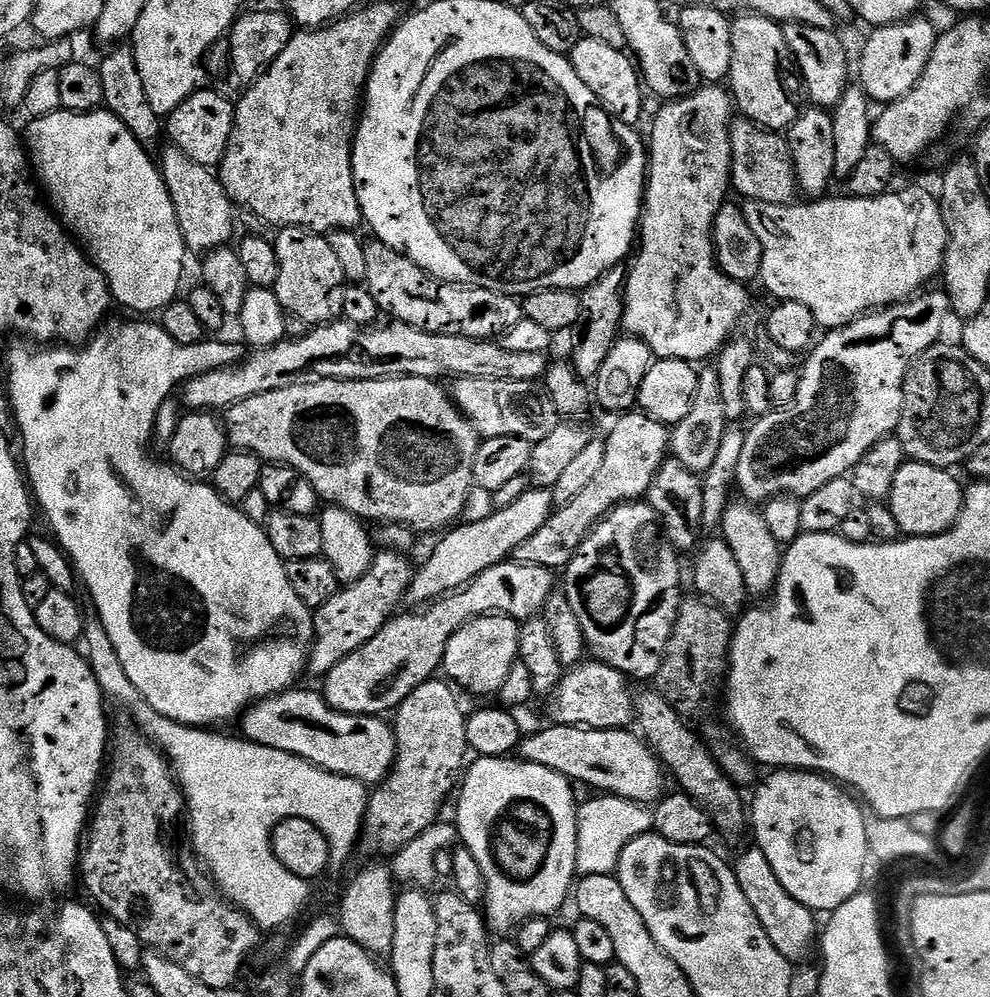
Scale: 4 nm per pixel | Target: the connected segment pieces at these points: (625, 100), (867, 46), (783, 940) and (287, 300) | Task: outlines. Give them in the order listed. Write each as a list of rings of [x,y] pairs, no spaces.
[[[584,36],[578,46],[574,46],[570,59],[578,78],[590,86],[597,104],[621,125],[636,126],[644,116],[646,85],[635,59],[627,51],[613,50],[611,46],[605,46],[589,36]]]
[[[913,18],[903,20],[901,24],[891,24],[885,28],[877,28],[871,34],[872,37],[864,44],[864,53],[860,56],[860,80],[859,87],[868,95],[869,101],[880,103],[880,106],[893,104],[895,100],[901,100],[922,78],[922,70],[926,70],[926,62],[930,62],[930,54],[934,54],[938,28],[935,28],[928,20]]]
[[[749,846],[740,857],[734,860],[734,871],[738,878],[738,886],[742,886],[742,894],[746,894],[746,902],[750,902],[750,910],[758,914],[758,922],[762,922],[762,930],[766,930],[766,938],[778,946],[778,954],[788,960],[799,962],[803,956],[812,952],[812,943],[818,940],[817,917],[811,908],[802,906],[790,894],[786,894],[786,886],[778,882],[774,874],[774,866],[766,862],[766,854],[755,846]]]
[[[282,228],[275,233],[274,243],[280,263],[274,291],[285,313],[302,318],[310,326],[337,323],[344,315],[342,298],[346,281],[328,239],[307,228]]]

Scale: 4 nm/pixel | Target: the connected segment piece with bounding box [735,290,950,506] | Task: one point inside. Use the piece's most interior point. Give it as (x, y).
(849, 397)

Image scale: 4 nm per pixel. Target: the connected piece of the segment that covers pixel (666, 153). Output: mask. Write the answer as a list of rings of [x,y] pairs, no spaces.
[[[701,86],[689,96],[669,100],[660,107],[664,108],[656,112],[656,121],[652,124],[652,141],[649,139],[646,144],[648,178],[644,211],[638,229],[638,251],[631,261],[632,269],[627,269],[624,281],[622,328],[629,337],[646,342],[653,357],[708,362],[733,339],[737,331],[735,328],[748,312],[749,289],[720,272],[716,266],[716,250],[712,246],[714,218],[726,203],[727,196],[724,195],[730,192],[732,179],[731,127],[734,101],[723,87]]]

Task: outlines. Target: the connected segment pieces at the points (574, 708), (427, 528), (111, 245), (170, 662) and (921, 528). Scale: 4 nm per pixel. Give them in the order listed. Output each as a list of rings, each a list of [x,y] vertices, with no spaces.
[[[595,658],[571,665],[550,697],[551,719],[557,724],[582,728],[627,729],[634,720],[634,692],[633,689],[628,689],[628,684],[630,685],[629,677],[623,672],[608,664],[601,664]]]
[[[391,376],[385,380],[314,380],[307,384],[295,384],[289,388],[270,390],[266,394],[246,398],[246,402],[238,402],[234,407],[227,409],[222,423],[225,432],[228,433],[229,445],[233,449],[252,452],[269,464],[285,464],[298,470],[298,474],[302,474],[308,479],[310,486],[314,486],[314,490],[325,505],[346,510],[365,522],[380,520],[379,522],[402,524],[417,533],[436,532],[439,528],[444,530],[455,525],[464,515],[468,495],[474,487],[472,467],[478,447],[478,437],[474,426],[469,420],[464,419],[464,415],[452,401],[451,395],[445,389],[443,392],[440,386],[435,380],[417,376]]]
[[[61,110],[50,114],[46,118],[32,120],[29,125],[28,136],[26,132],[26,151],[30,157],[31,167],[34,169],[35,179],[42,185],[43,191],[46,193],[47,203],[54,209],[60,223],[71,233],[76,243],[84,249],[85,256],[96,265],[96,269],[106,278],[108,288],[112,291],[113,301],[119,307],[121,304],[122,307],[129,308],[132,311],[129,313],[132,314],[140,314],[136,312],[156,311],[156,313],[159,313],[161,310],[167,308],[173,300],[177,299],[179,293],[176,291],[179,290],[180,279],[184,276],[184,256],[186,257],[186,249],[184,247],[180,223],[174,214],[174,202],[166,190],[166,182],[162,178],[157,161],[136,141],[134,134],[130,134],[130,130],[126,130],[126,126],[122,126],[122,122],[118,122],[118,118],[114,118],[114,114],[107,110],[81,112],[79,114]]]
[[[128,318],[132,320],[124,320],[121,324],[105,323],[93,335],[92,339],[87,341],[79,350],[72,346],[33,346],[31,343],[16,344],[8,352],[8,396],[12,399],[12,412],[16,415],[16,424],[20,427],[20,444],[24,447],[24,456],[22,452],[22,468],[26,473],[26,483],[30,489],[31,495],[34,497],[35,503],[44,511],[44,516],[48,519],[48,524],[52,527],[51,535],[54,537],[60,549],[67,554],[72,566],[76,570],[76,575],[88,587],[87,595],[96,604],[97,612],[101,616],[102,624],[106,628],[110,641],[114,644],[117,651],[118,659],[122,662],[122,670],[126,670],[126,678],[130,678],[130,682],[134,682],[134,686],[138,690],[141,700],[145,700],[150,707],[158,714],[162,714],[166,718],[170,718],[179,724],[189,724],[192,728],[207,729],[209,726],[220,726],[216,724],[224,724],[227,720],[239,717],[246,709],[256,704],[259,700],[264,700],[268,696],[275,696],[278,692],[287,692],[297,683],[296,680],[306,672],[308,663],[308,653],[312,646],[312,638],[314,629],[312,626],[313,609],[306,607],[302,602],[302,598],[298,598],[298,594],[294,594],[294,590],[290,587],[290,578],[286,578],[286,570],[284,569],[285,561],[280,559],[278,553],[274,550],[274,546],[268,541],[268,533],[263,527],[254,522],[250,522],[250,518],[244,516],[243,511],[235,504],[229,504],[223,500],[208,482],[197,482],[195,479],[189,478],[183,472],[177,470],[171,463],[159,464],[156,460],[148,457],[148,448],[152,444],[152,431],[156,425],[158,418],[158,406],[162,406],[162,402],[166,402],[173,395],[172,392],[181,387],[185,380],[191,380],[193,376],[202,374],[204,371],[213,372],[219,368],[231,368],[234,364],[239,364],[245,359],[246,348],[243,343],[223,344],[222,341],[216,340],[220,338],[212,338],[207,343],[195,344],[194,346],[182,346],[178,342],[174,342],[174,338],[170,338],[170,334],[166,334],[166,330],[159,323],[156,324],[139,324],[139,319]]]
[[[906,462],[894,474],[892,489],[887,498],[894,518],[898,518],[898,526],[905,537],[937,536],[949,532],[954,526],[960,511],[964,509],[965,489],[960,488],[953,473],[946,468],[935,468],[932,464]]]

